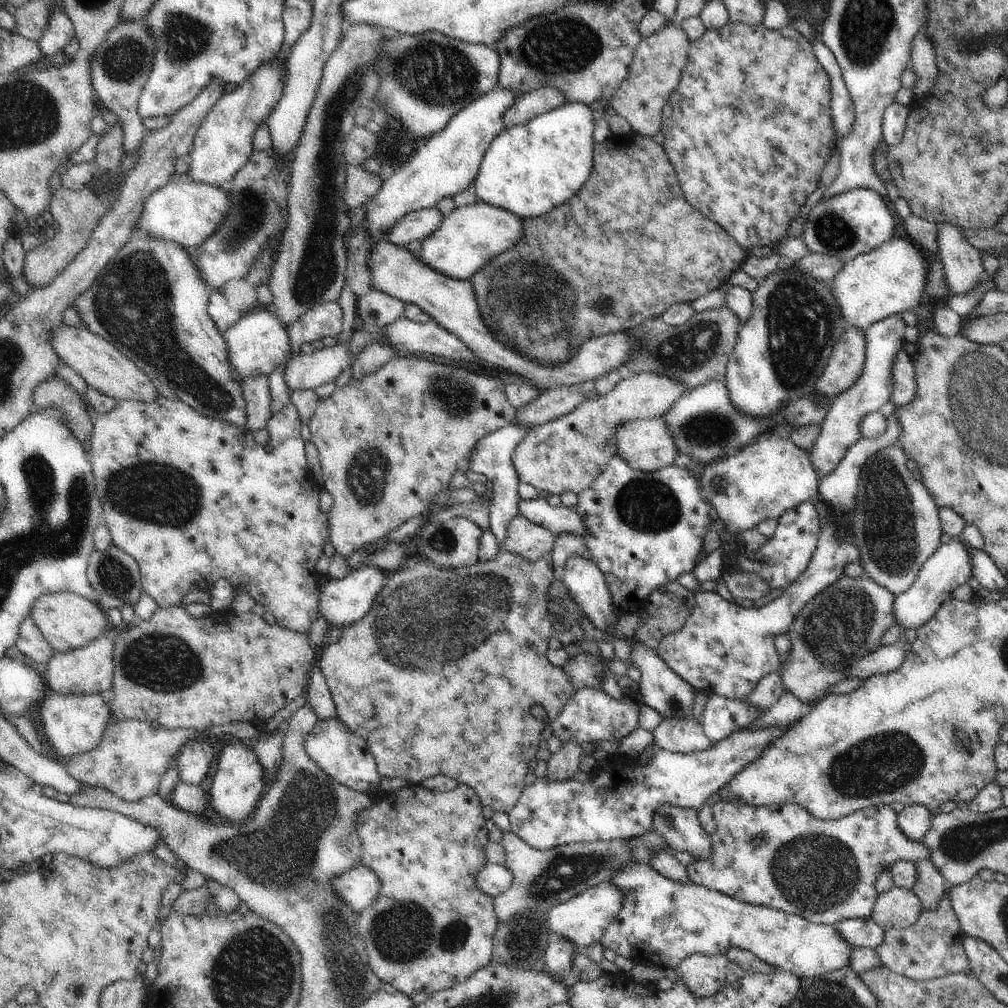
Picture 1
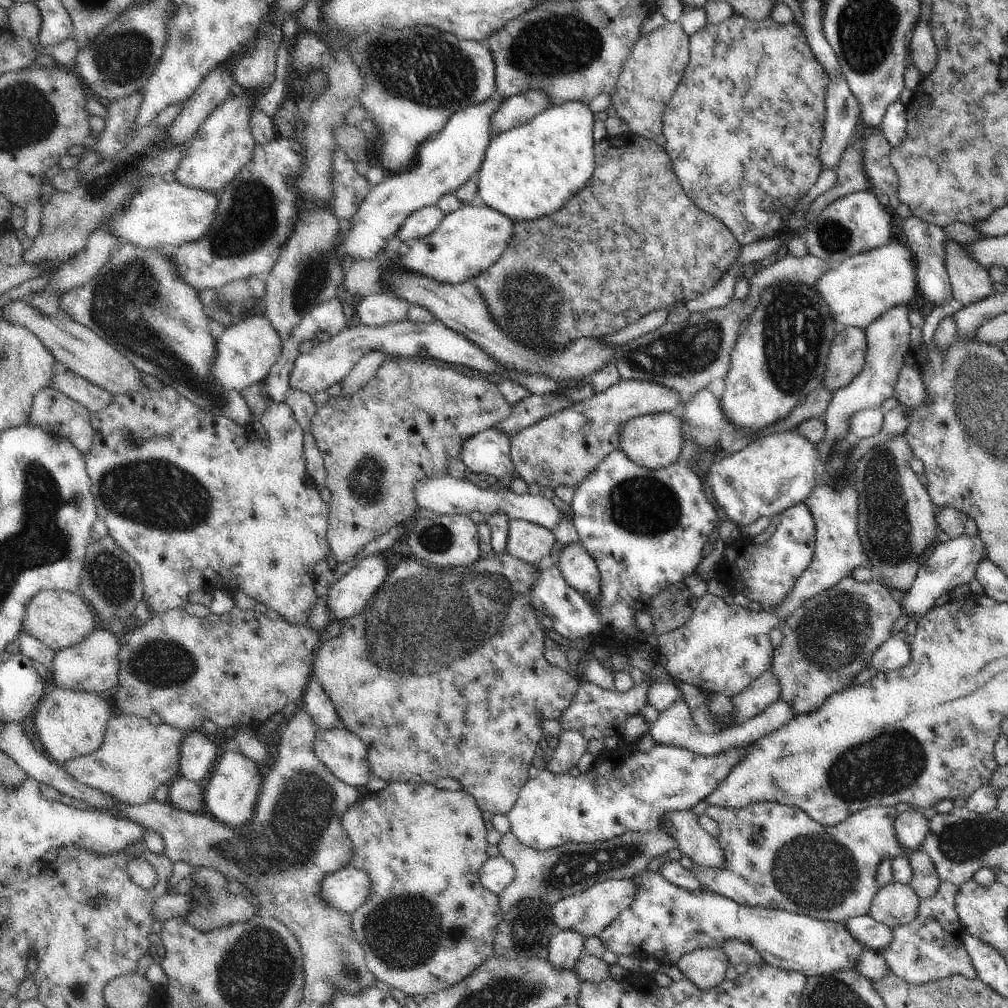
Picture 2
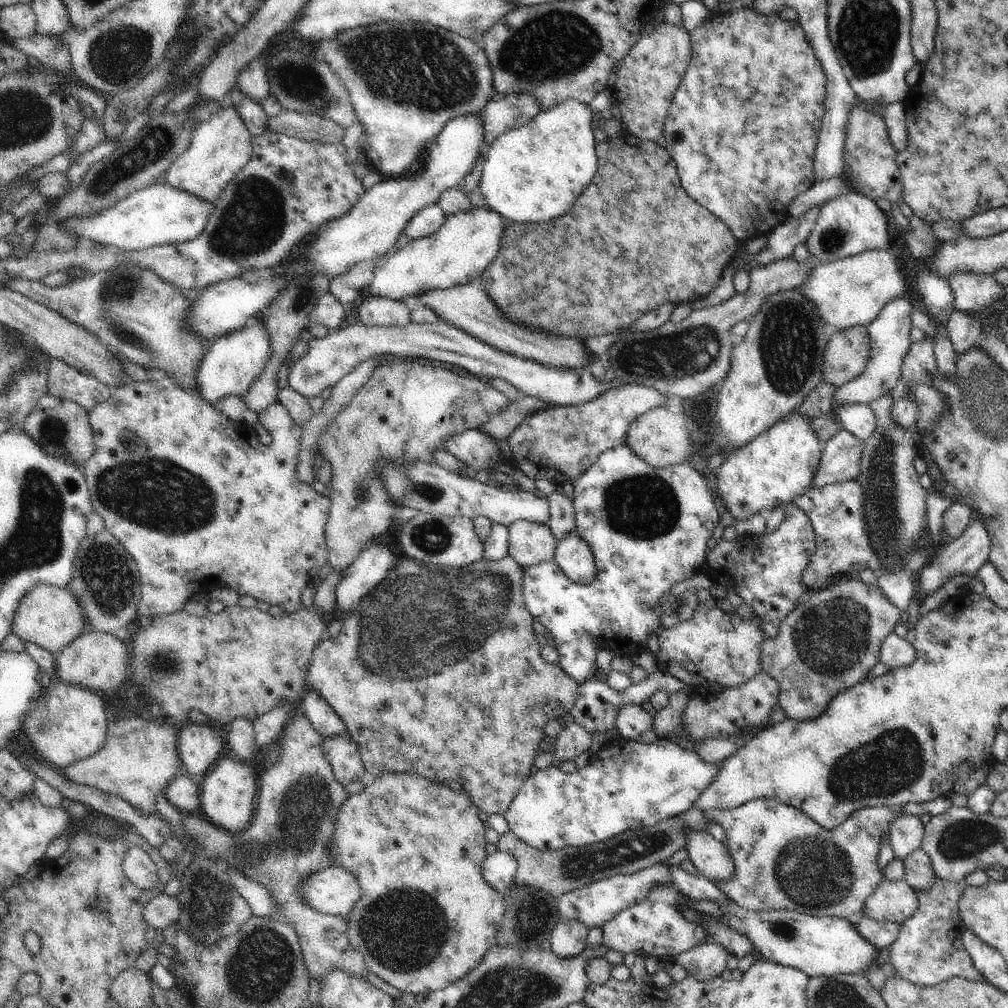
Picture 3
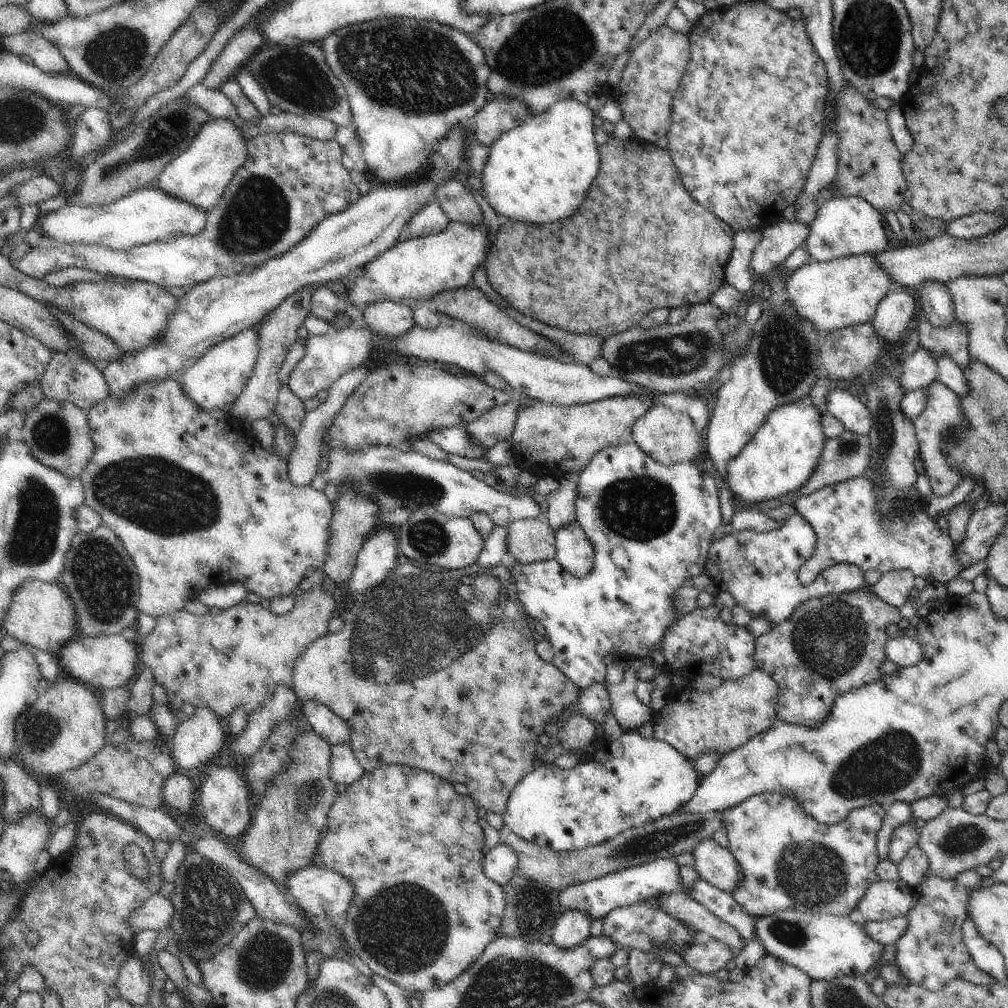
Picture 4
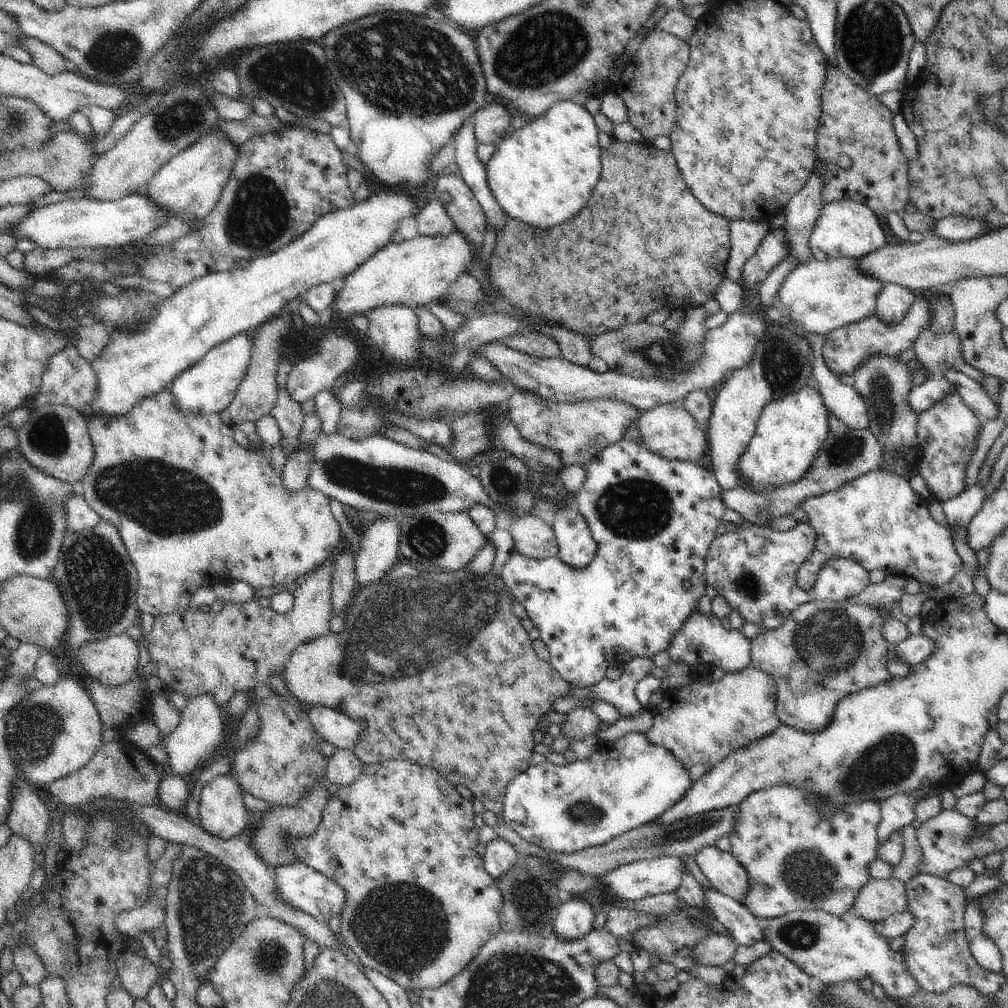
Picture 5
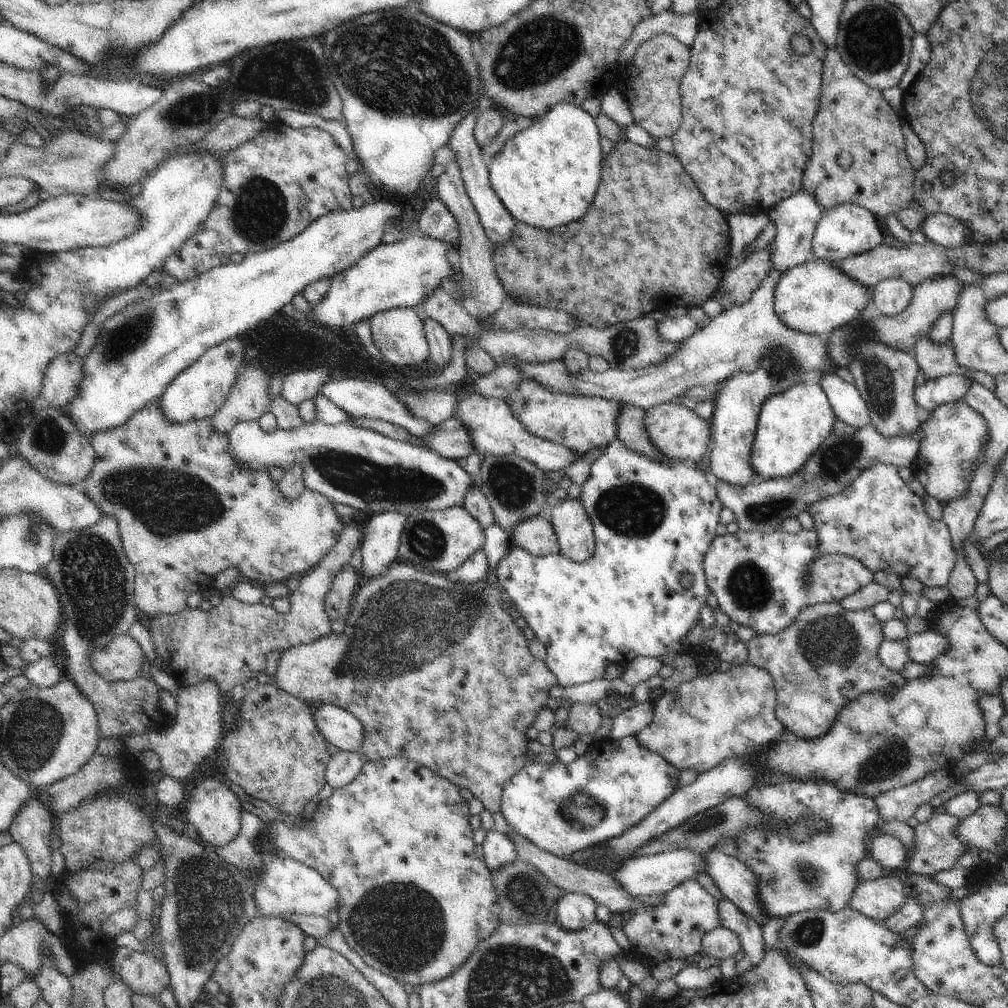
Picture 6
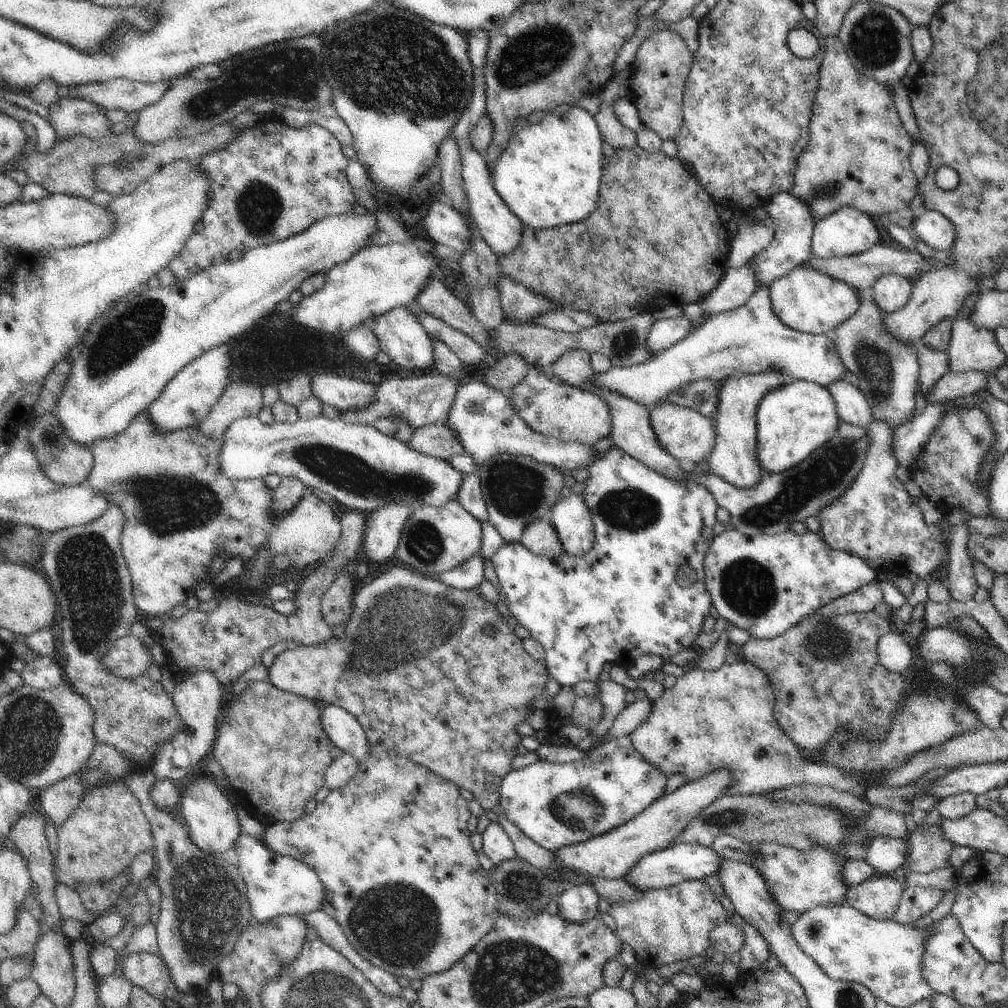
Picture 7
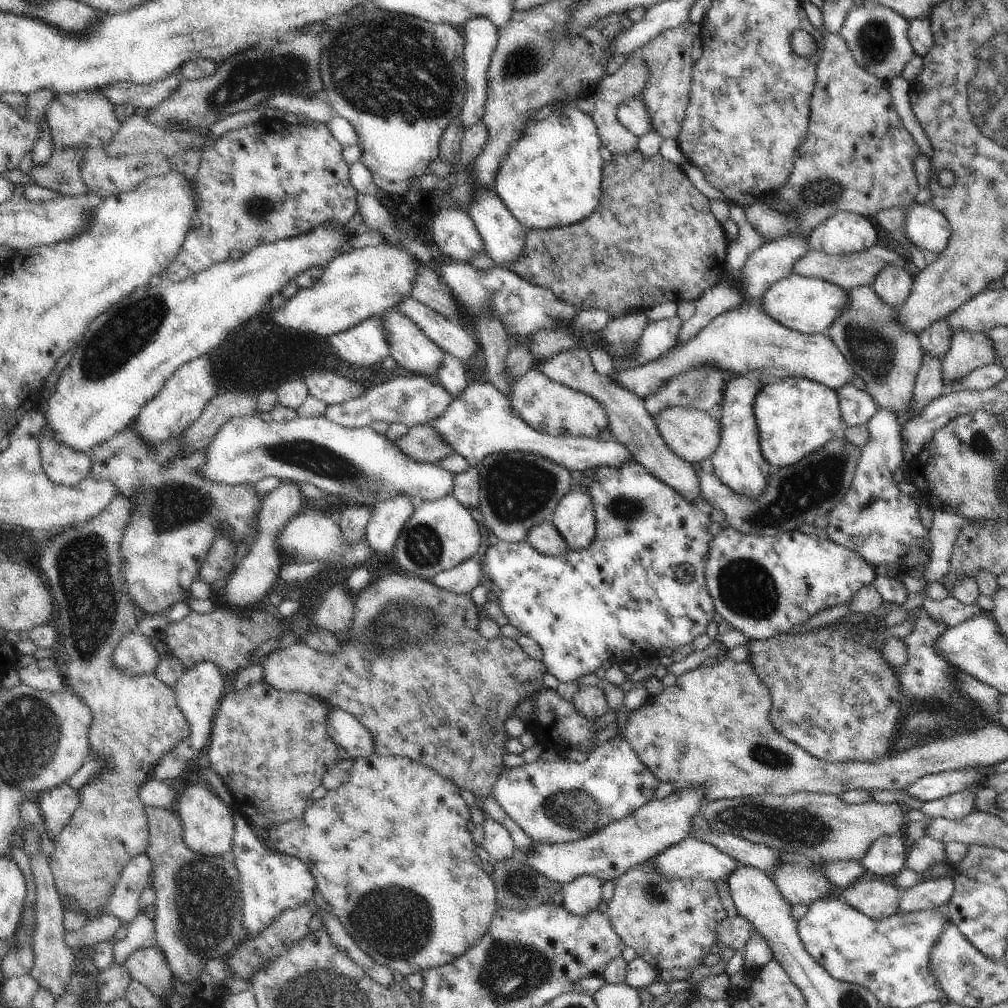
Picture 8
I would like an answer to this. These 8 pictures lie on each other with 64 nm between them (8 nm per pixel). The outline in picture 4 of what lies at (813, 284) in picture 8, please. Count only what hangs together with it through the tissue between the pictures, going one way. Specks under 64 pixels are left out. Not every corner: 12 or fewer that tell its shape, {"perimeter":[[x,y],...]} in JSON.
{"perimeter":[[877,254],[807,262],[785,292],[819,332],[897,290]]}

